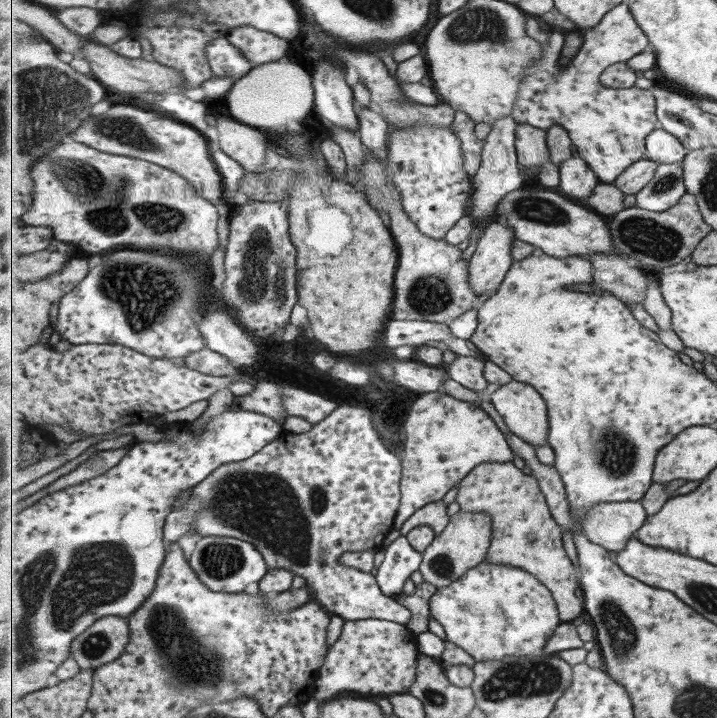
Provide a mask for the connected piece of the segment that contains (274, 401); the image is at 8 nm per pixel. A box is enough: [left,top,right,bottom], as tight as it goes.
[229,381,290,425]

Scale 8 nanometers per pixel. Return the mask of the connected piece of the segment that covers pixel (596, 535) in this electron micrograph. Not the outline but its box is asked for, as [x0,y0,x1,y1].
[584,501,648,551]

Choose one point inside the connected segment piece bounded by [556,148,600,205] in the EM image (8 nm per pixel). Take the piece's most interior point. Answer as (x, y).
(578, 181)

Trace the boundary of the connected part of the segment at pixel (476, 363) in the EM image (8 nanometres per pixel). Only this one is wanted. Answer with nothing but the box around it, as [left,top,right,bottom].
[446,355,490,393]

